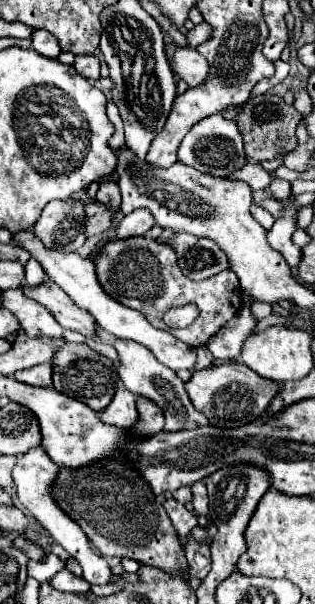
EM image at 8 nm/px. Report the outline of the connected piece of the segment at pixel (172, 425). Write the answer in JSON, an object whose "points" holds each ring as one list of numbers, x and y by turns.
{"points":[[117,339,113,345,115,345,115,349,117,349,119,357,121,357,121,367,119,367,121,381,125,383,125,387,131,393,153,401,163,411,163,415,165,415,165,427,163,429,165,431,183,431,183,429,195,429,195,427,209,425,209,419,193,407,193,403,191,403,191,399,189,399,189,395,185,391,185,385,177,377,177,373,171,371,169,367,161,365,151,355,151,351,147,351,143,345,139,345,135,341]]}

